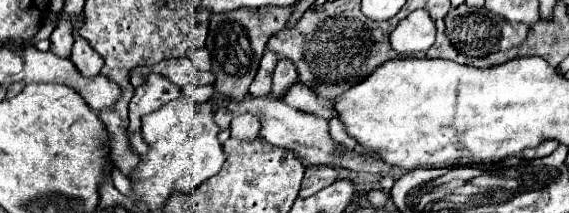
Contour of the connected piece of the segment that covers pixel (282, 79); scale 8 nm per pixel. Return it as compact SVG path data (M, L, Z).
M279 58L277 66L275 66L275 72L273 72L273 90L271 90L271 92L275 92L275 98L283 98L283 92L295 80L297 80L295 64L287 58Z

